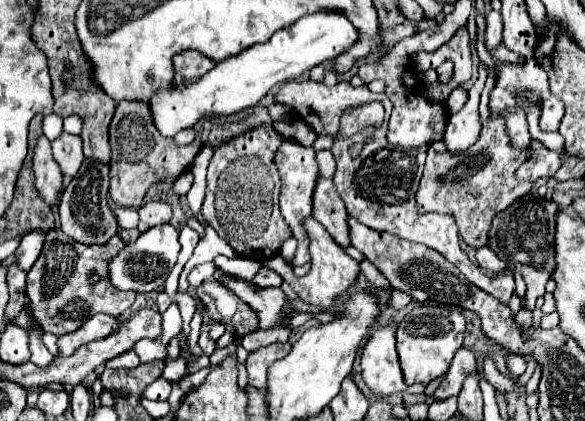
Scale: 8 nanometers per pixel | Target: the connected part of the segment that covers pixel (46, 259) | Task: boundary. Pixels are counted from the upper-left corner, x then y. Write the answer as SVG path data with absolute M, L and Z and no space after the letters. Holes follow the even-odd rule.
M61 229L47 231L45 245L27 273L27 297L29 297L29 309L33 313L33 319L53 335L65 335L83 325L83 321L91 319L97 313L107 313L111 317L119 317L125 313L133 301L135 293L131 291L117 291L107 285L107 281L101 283L89 283L89 275L97 273L101 275L103 269L107 269L107 261L123 249L123 241L115 235L107 245L81 245L69 239ZM81 299L81 301L77 301Z

